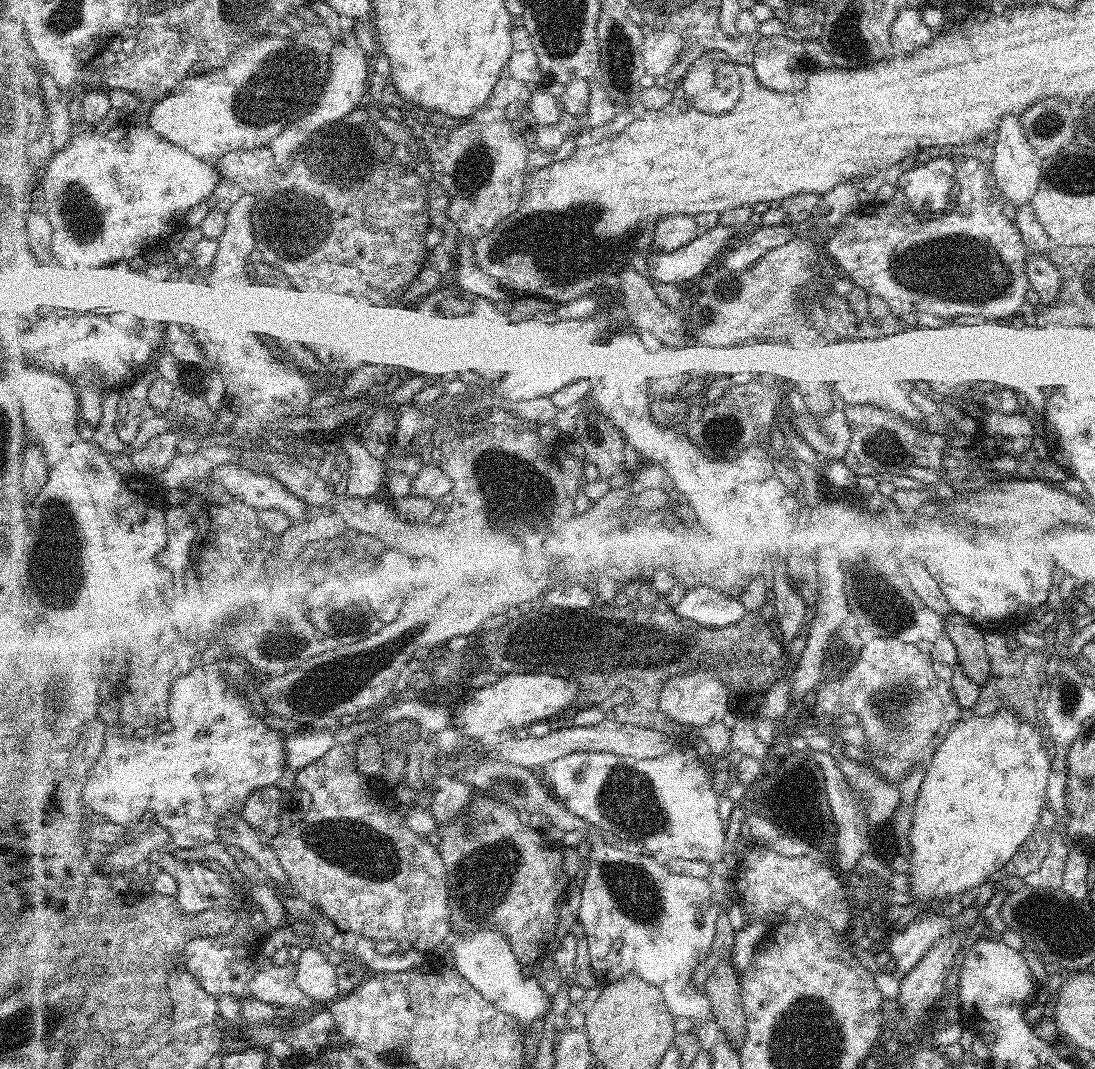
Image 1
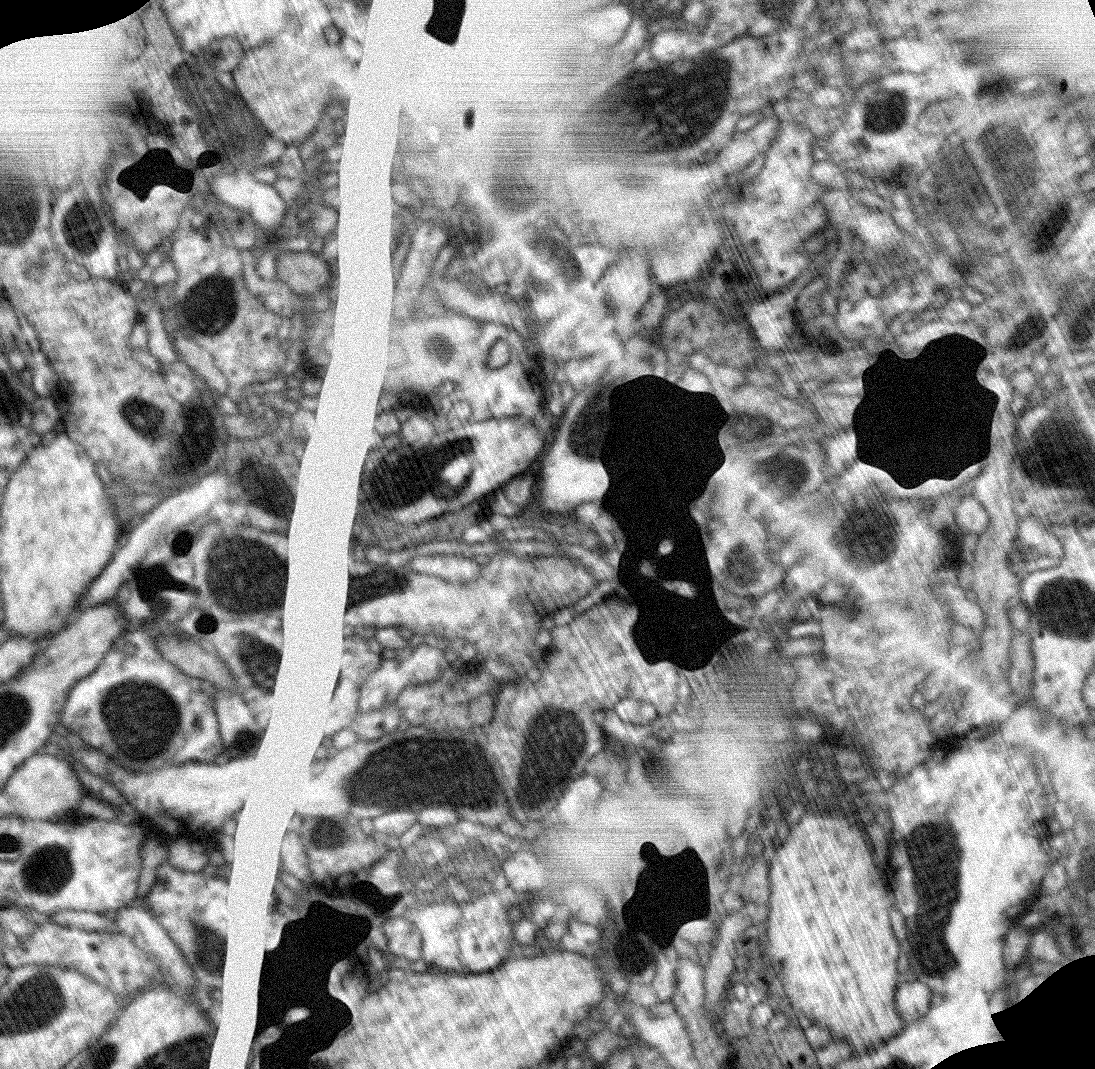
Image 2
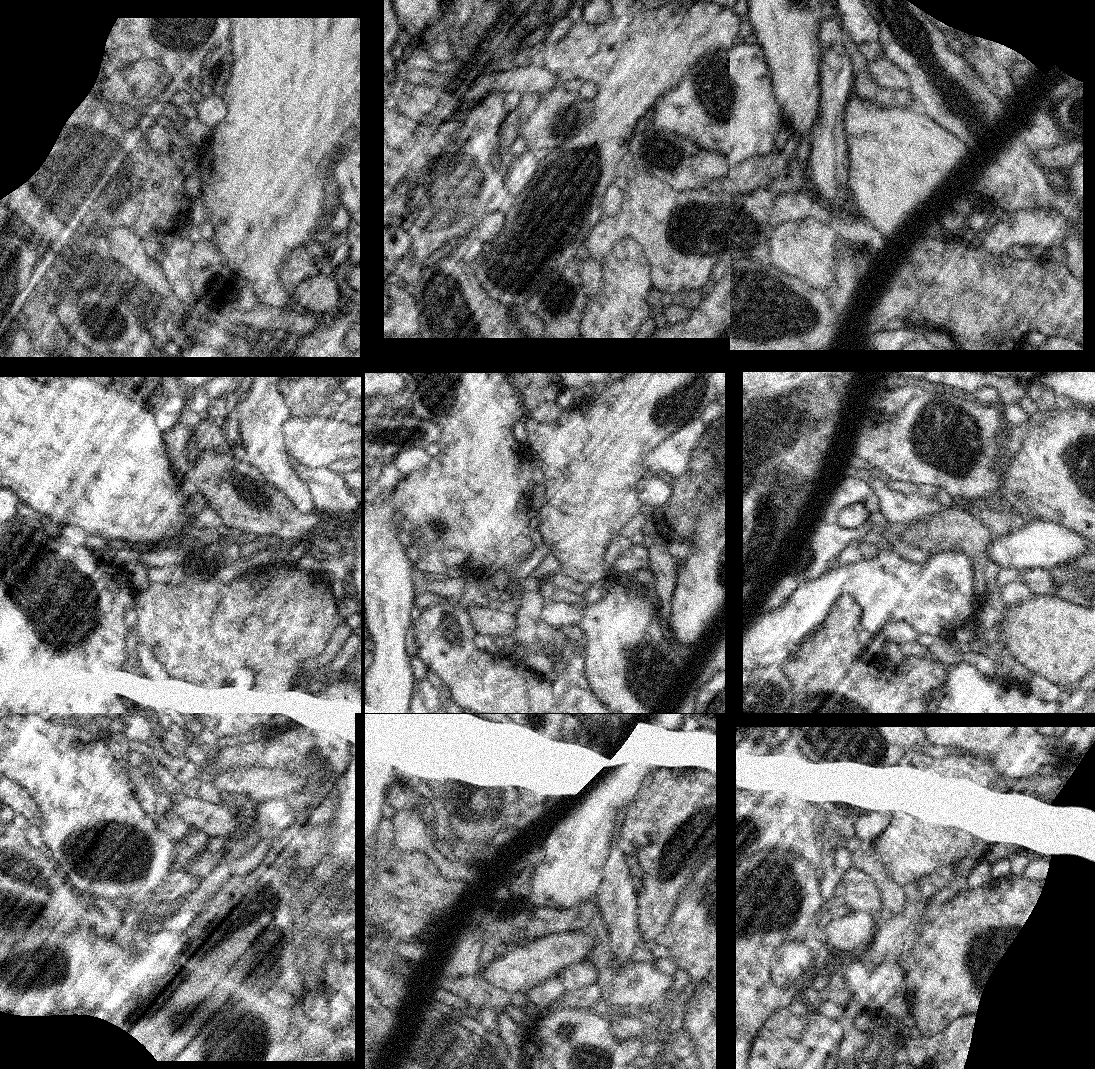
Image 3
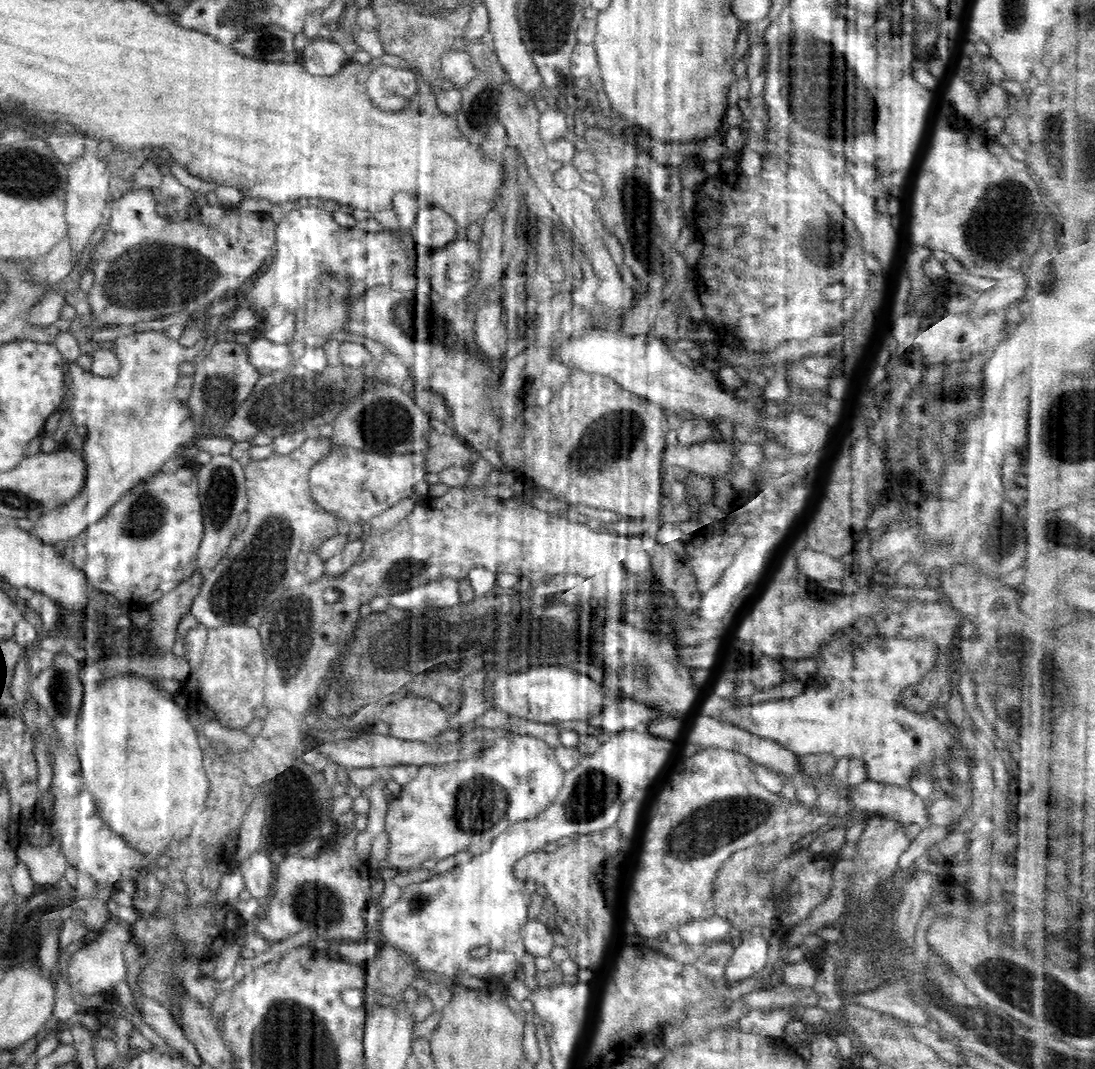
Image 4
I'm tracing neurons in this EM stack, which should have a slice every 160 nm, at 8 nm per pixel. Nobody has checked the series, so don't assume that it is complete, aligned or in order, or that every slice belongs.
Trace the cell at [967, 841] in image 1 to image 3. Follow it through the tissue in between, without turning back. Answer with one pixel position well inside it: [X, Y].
[916, 181]

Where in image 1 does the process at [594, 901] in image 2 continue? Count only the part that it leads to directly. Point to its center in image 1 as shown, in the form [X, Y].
[678, 231]

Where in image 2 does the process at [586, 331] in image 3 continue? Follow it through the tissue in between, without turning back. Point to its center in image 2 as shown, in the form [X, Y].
[381, 688]

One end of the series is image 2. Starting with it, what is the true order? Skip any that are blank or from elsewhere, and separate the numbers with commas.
2, 3, 4, 1

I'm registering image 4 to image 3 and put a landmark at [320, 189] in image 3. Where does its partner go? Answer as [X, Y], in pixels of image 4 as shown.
[337, 185]

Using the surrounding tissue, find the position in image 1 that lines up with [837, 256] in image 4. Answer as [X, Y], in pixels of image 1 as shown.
[285, 240]

